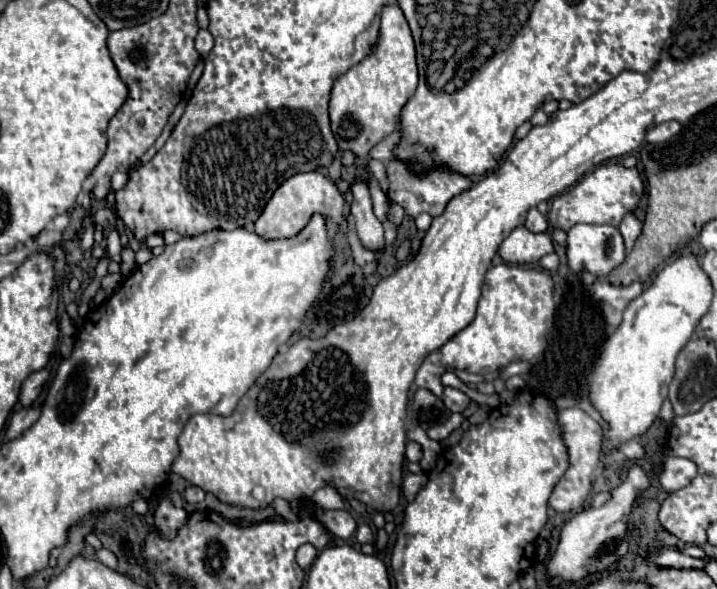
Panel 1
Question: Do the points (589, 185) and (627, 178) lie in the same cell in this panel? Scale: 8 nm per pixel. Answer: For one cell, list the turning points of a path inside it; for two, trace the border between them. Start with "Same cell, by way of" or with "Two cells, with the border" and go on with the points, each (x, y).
Same cell, by way of (627, 181)

